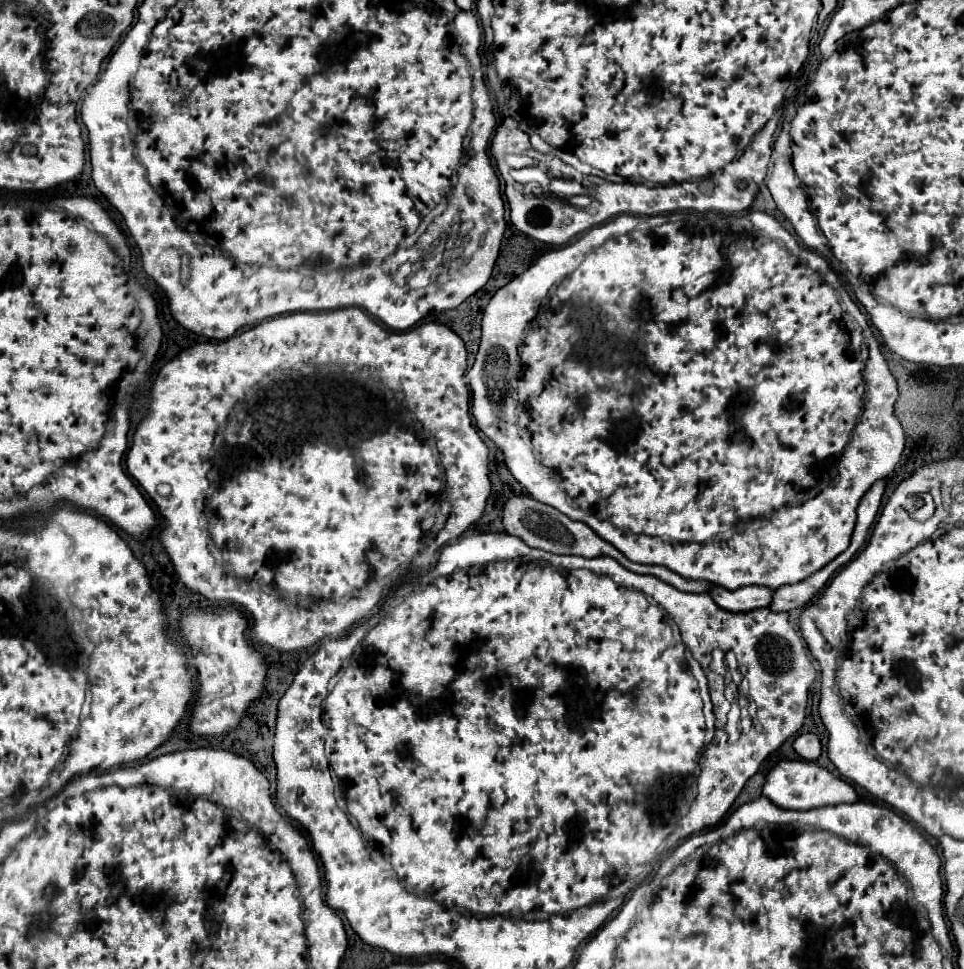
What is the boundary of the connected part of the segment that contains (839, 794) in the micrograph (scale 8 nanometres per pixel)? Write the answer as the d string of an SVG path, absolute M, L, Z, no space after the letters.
M789 759L779 761L767 773L767 779L765 779L765 785L763 785L763 795L781 809L803 809L803 811L823 807L823 805L839 805L839 803L859 801L859 795L855 793L855 789L847 781L835 777L827 769L819 767L817 763L789 761Z

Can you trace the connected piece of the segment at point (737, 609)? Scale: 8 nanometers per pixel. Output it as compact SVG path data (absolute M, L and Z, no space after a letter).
M713 587L711 597L715 603L733 613L749 613L761 607L769 607L773 601L773 589L769 587L741 587L737 591L727 591L723 587Z

